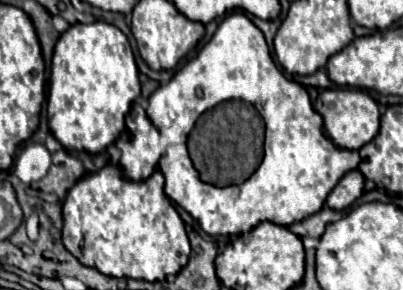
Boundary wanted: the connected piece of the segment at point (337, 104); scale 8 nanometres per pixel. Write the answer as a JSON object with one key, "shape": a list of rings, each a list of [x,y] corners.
{"shape":[[[336,88],[320,90],[314,110],[324,120],[324,134],[332,140],[336,148],[358,150],[368,140],[372,140],[380,128],[380,110],[378,104],[368,96],[368,92],[359,88]]]}

